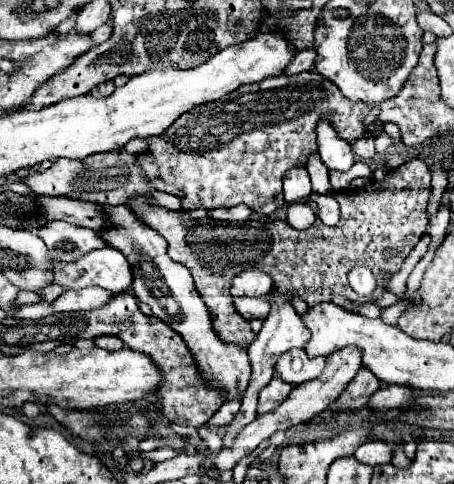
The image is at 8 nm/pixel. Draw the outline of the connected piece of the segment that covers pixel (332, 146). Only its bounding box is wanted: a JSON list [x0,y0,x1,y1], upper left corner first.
[316,118,354,170]

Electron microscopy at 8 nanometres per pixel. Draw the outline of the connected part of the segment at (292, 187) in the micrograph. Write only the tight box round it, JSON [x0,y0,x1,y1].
[284,166,310,202]

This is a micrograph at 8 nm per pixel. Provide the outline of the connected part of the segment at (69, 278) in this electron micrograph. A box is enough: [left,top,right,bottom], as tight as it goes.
[52,246,132,292]

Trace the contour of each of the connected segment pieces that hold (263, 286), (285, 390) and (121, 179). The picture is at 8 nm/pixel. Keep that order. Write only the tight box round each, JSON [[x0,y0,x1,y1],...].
[[230,268,272,298],[258,374,294,414],[24,150,152,204]]

